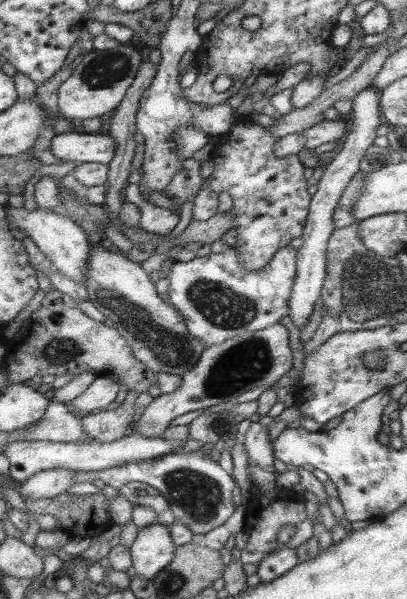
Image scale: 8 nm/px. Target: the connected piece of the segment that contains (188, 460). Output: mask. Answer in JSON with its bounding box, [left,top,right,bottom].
[74,448,235,534]

